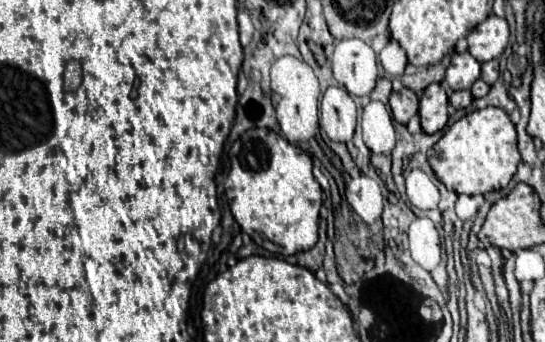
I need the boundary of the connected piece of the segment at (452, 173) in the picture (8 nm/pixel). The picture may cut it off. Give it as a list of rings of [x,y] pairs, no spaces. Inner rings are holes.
[[[485,107],[453,123],[435,143],[429,155],[429,163],[437,179],[449,191],[463,195],[485,195],[499,191],[515,175],[519,159],[521,155],[517,151],[515,125],[499,107]]]

